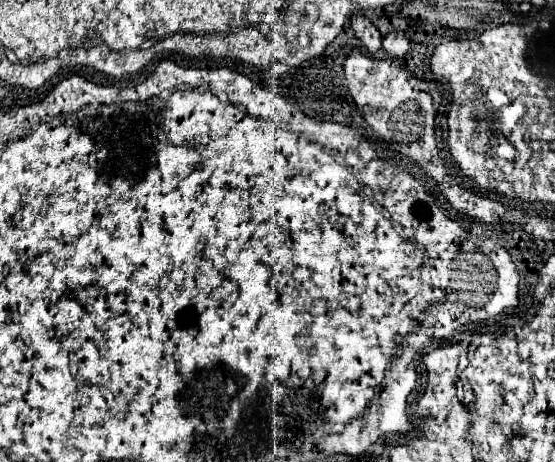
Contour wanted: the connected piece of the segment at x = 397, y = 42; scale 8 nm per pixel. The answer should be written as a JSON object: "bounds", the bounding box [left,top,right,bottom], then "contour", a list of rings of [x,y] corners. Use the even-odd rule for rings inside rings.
{"bounds":[383,32,409,58],"contour":[[[391,32],[383,38],[383,50],[391,58],[403,58],[409,50],[409,38],[401,32]]]}

